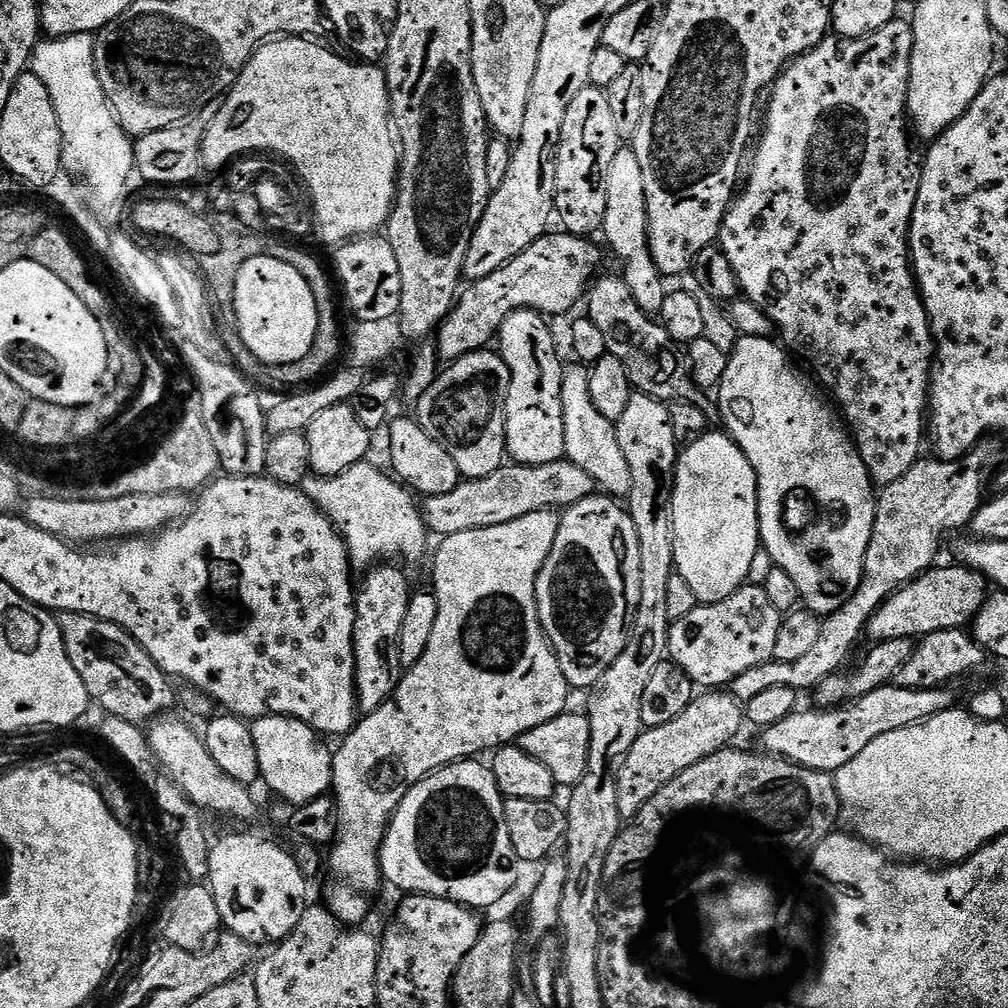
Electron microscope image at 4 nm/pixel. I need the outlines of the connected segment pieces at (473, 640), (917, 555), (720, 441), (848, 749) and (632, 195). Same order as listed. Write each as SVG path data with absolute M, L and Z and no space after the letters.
M549 510L547 512L535 512L534 514L526 514L526 518L514 518L514 522L506 522L502 526L486 526L482 530L462 530L462 534L454 534L453 536L445 536L439 541L440 549L436 552L436 561L432 564L432 584L431 587L434 589L434 593L437 598L437 617L434 621L434 630L430 635L429 645L426 646L426 652L422 654L421 660L414 665L414 667L407 669L401 675L400 684L392 692L392 696L386 702L382 702L382 706L378 706L378 710L367 713L357 723L356 727L348 733L347 736L343 737L339 741L340 749L335 749L332 758L332 786L330 789L331 795L334 797L336 802L336 838L330 845L330 851L326 856L326 876L328 872L328 881L324 884L324 900L323 903L326 905L329 912L333 912L342 924L349 926L360 926L363 925L363 920L368 916L368 903L372 900L372 895L379 890L380 884L382 885L382 877L380 874L380 845L384 842L384 835L388 832L388 824L392 820L392 815L398 810L398 806L402 802L402 798L406 798L406 794L419 782L419 780L425 780L431 772L437 772L440 768L445 768L448 764L454 764L457 760L467 760L469 758L479 757L479 752L487 753L489 750L495 750L503 745L510 744L519 741L522 734L526 734L526 730L534 730L534 726L542 726L542 722L550 722L555 716L561 716L564 713L564 707L566 706L566 696L569 690L566 678L562 674L562 666L558 666L558 658L554 654L552 645L548 642L548 636L542 630L542 622L538 618L538 602L536 601L536 583L538 582L538 574L542 570L542 566L546 562L546 558L550 554L550 550L554 546L554 538L558 534L558 526L560 525L560 516L555 511Z
M999 439L980 440L960 460L921 458L914 466L910 466L910 470L906 470L906 474L902 474L902 478L881 489L877 495L874 530L871 532L858 590L845 606L823 619L817 644L805 657L790 663L771 660L753 670L746 670L732 680L732 695L747 704L773 686L789 685L803 692L808 688L812 690L819 687L826 678L841 671L847 665L845 662L858 638L863 637L868 620L884 601L937 563L936 555L940 552L940 543L947 532L967 529L971 525L980 505L985 503L984 491L988 483L991 480L993 483L998 472L996 463L1000 460L1000 444L996 440Z
M709 430L705 436L687 445L679 453L672 481L672 529L676 572L694 590L701 605L717 604L743 588L750 574L751 563L762 548L760 515L758 514L758 482L754 466L736 445L727 431Z
M893 682L878 690L870 690L870 694L851 701L847 706L816 712L797 710L782 718L782 722L763 729L759 733L759 747L769 756L780 756L812 770L835 774L839 768L846 766L846 762L858 758L858 754L862 754L862 750L866 750L874 738L882 738L882 734L890 734L890 730L902 730L906 726L921 724L924 720L957 707L958 701L952 690L948 686L914 690Z
M622 146L618 154L614 154L614 162L610 165L610 174L606 178L606 218L602 236L608 239L610 247L616 251L618 259L624 263L622 275L626 286L630 286L630 294L638 301L638 306L649 314L659 314L666 295L665 277L661 276L658 266L654 262L652 252L648 249L648 207L646 206L646 186L642 179L642 165L638 162L638 154L630 146Z

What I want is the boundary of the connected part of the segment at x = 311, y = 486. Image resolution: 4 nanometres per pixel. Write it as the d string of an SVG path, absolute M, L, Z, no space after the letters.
M368 463L350 466L350 470L341 476L331 478L309 474L304 480L302 491L332 521L344 539L349 561L353 565L371 565L385 558L396 558L392 556L401 556L404 560L418 559L428 548L430 531L421 509L412 501L413 493L387 471L379 472L374 465Z

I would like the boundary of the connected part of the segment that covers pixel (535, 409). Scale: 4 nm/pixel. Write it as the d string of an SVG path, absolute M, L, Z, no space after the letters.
M520 308L502 322L498 333L498 351L510 370L510 382L504 407L504 442L506 452L517 464L546 466L550 462L565 459L566 426L562 418L562 378L565 365L560 364L560 352L556 349L556 336L547 319L538 312Z

